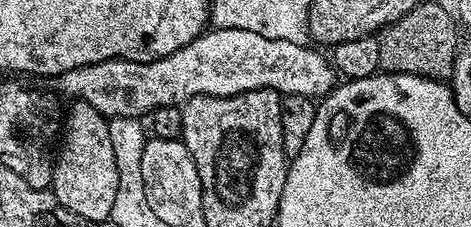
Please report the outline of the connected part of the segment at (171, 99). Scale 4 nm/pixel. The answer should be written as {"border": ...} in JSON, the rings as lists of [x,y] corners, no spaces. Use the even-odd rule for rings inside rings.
{"border":[[[215,29],[205,30],[194,41],[190,41],[182,49],[170,53],[161,59],[107,59],[94,65],[82,65],[78,69],[70,69],[66,73],[55,76],[55,90],[61,96],[69,95],[69,100],[89,103],[98,109],[109,120],[114,118],[134,118],[151,116],[154,109],[182,105],[187,99],[199,95],[210,97],[230,97],[240,95],[243,91],[254,89],[270,89],[280,96],[304,94],[311,97],[323,97],[337,86],[338,72],[327,58],[324,59],[311,46],[295,43],[285,39],[262,37],[262,33],[250,33],[250,29]]]}

